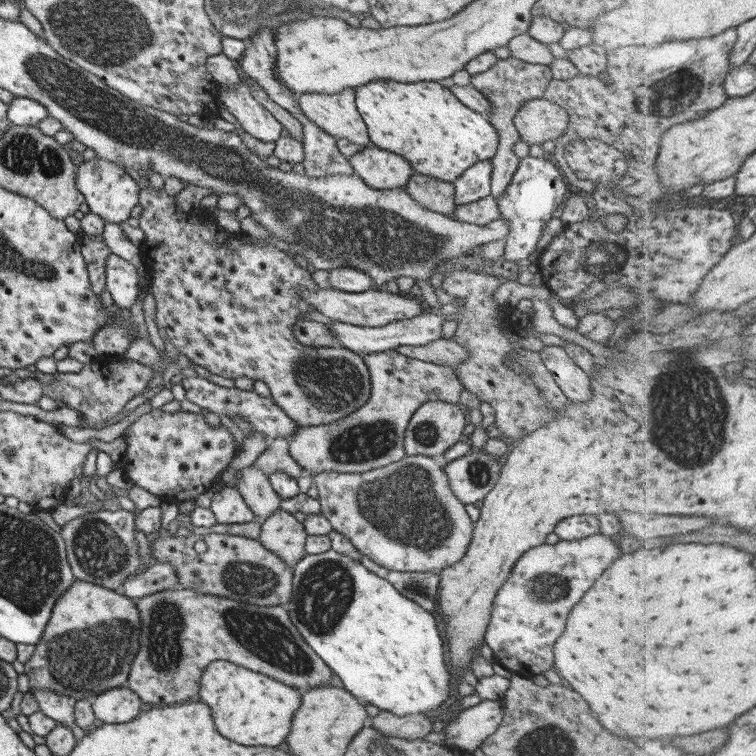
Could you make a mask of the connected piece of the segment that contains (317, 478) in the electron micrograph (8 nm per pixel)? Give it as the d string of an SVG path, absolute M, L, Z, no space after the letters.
M405 455L397 462L366 472L310 474L310 486L315 486L318 491L320 514L325 516L334 531L347 537L362 556L383 568L397 572L437 573L463 557L473 532L473 522L465 512L465 504L457 500L448 488L448 481L442 471L443 466L439 466L429 456Z

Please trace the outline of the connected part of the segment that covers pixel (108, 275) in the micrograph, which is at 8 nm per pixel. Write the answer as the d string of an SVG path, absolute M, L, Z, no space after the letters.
M110 253L105 260L105 286L113 303L129 309L139 296L139 271L131 263Z

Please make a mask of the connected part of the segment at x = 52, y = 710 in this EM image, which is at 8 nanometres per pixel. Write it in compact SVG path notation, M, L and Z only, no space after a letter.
M33 688L30 692L39 706L39 711L55 720L59 725L71 730L76 743L82 740L87 730L79 728L75 724L74 698L65 696L65 694L57 694L57 692L47 690L47 688Z

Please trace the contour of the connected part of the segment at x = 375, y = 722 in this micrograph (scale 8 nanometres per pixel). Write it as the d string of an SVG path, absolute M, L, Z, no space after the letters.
M379 709L377 715L367 718L366 724L383 736L403 739L421 739L433 731L434 727L431 720L423 713L397 716L383 709Z

